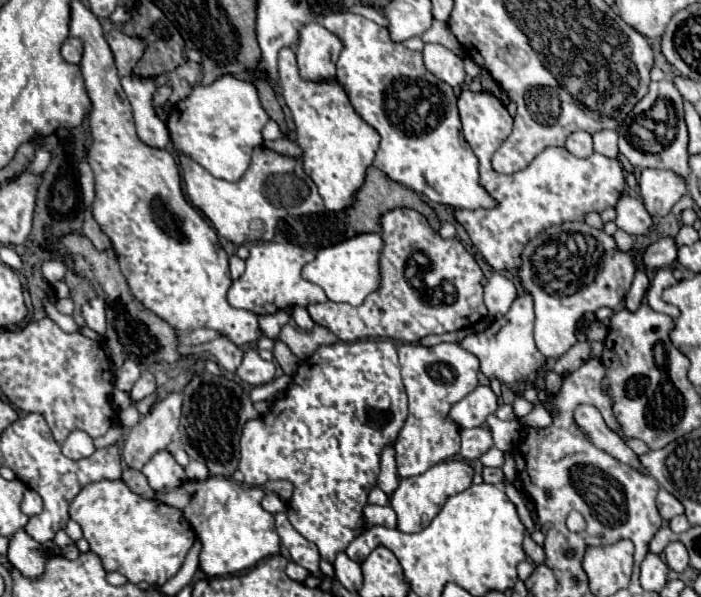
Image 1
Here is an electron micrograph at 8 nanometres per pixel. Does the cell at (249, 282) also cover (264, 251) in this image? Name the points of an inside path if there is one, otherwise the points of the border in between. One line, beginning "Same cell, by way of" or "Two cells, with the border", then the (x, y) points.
Same cell, by way of (261, 282)

